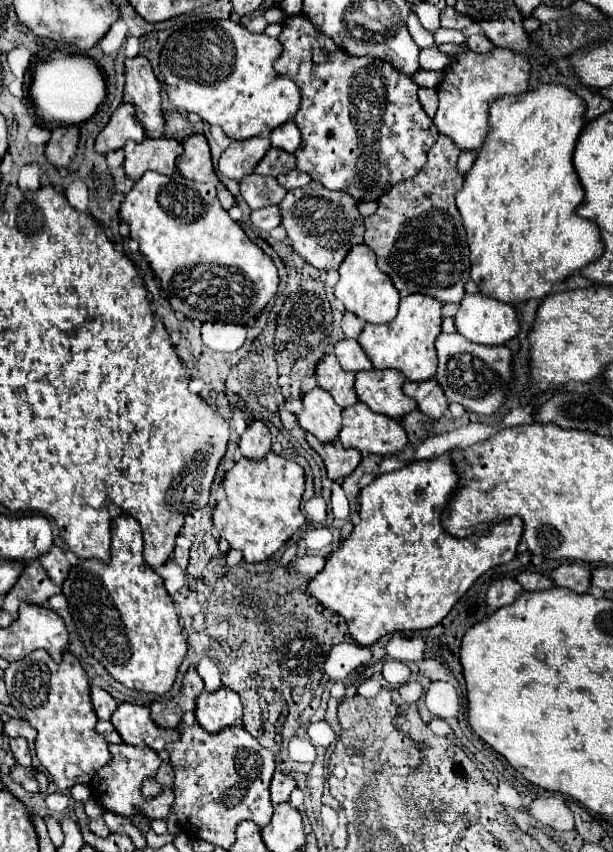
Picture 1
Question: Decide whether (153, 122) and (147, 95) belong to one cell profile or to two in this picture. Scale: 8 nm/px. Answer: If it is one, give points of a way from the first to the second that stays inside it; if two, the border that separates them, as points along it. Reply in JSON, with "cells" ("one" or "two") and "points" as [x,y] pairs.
{"cells":"one","points":[[149,109]]}

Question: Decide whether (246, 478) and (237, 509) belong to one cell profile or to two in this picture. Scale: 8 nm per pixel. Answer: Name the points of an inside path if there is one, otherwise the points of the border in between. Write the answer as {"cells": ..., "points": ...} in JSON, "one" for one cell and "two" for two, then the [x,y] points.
{"cells":"one","points":[[242,494]]}

